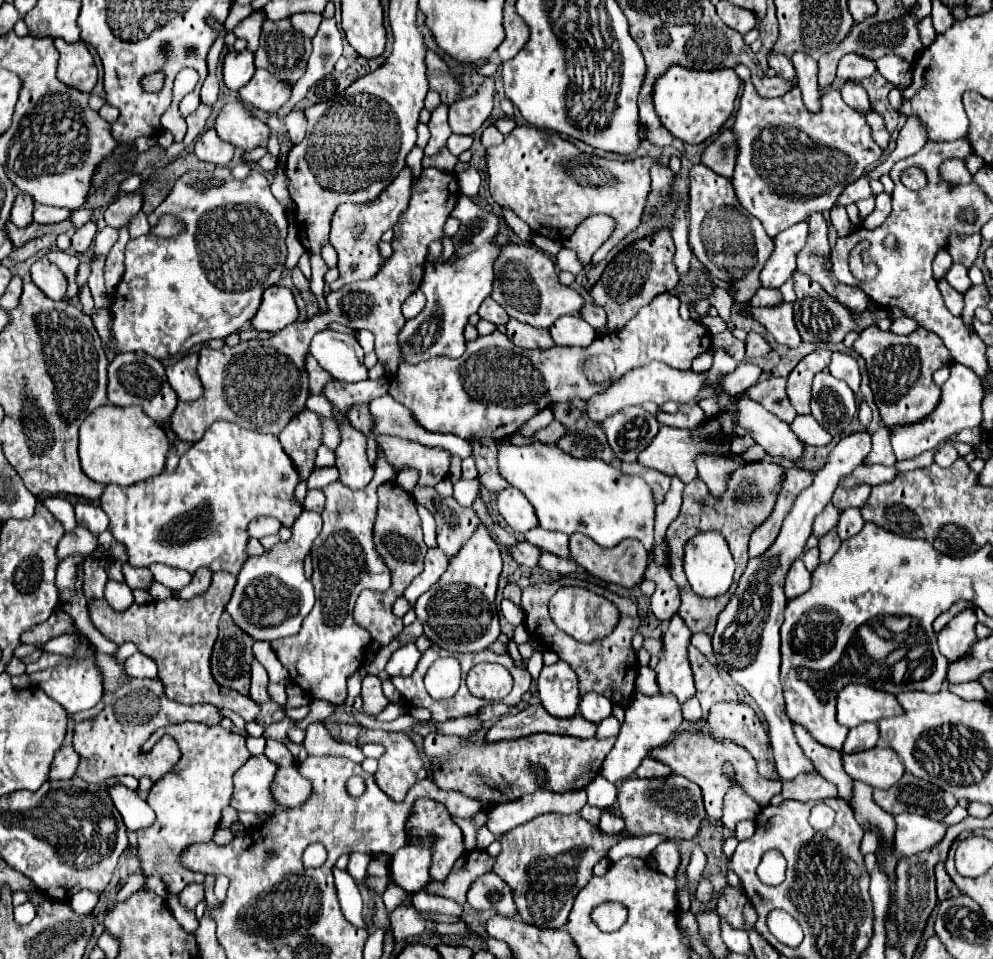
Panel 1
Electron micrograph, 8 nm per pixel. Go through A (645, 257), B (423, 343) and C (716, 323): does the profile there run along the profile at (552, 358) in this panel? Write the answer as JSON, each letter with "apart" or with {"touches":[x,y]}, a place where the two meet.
{"A":{"touches":[639,310]},"B":{"touches":[435,357]},"C":{"touches":[706,328]}}

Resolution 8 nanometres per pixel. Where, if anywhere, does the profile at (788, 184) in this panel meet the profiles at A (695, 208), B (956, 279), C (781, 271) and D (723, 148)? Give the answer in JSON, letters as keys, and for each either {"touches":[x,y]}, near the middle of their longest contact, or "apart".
{"A":{"touches":[748,210]},"B":"apart","C":{"touches":[790,226]},"D":{"touches":[737,153]}}

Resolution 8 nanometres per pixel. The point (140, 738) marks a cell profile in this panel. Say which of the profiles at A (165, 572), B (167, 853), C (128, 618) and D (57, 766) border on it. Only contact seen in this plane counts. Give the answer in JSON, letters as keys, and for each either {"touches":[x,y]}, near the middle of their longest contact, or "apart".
{"A":"apart","B":{"touches":[194,721]},"C":{"touches":[183,703]},"D":{"touches":[78,760]}}

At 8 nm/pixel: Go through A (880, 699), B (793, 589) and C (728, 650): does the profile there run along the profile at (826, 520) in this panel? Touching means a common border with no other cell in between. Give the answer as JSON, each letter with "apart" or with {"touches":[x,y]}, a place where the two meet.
{"A":"apart","B":"apart","C":{"touches":[816,516]}}

